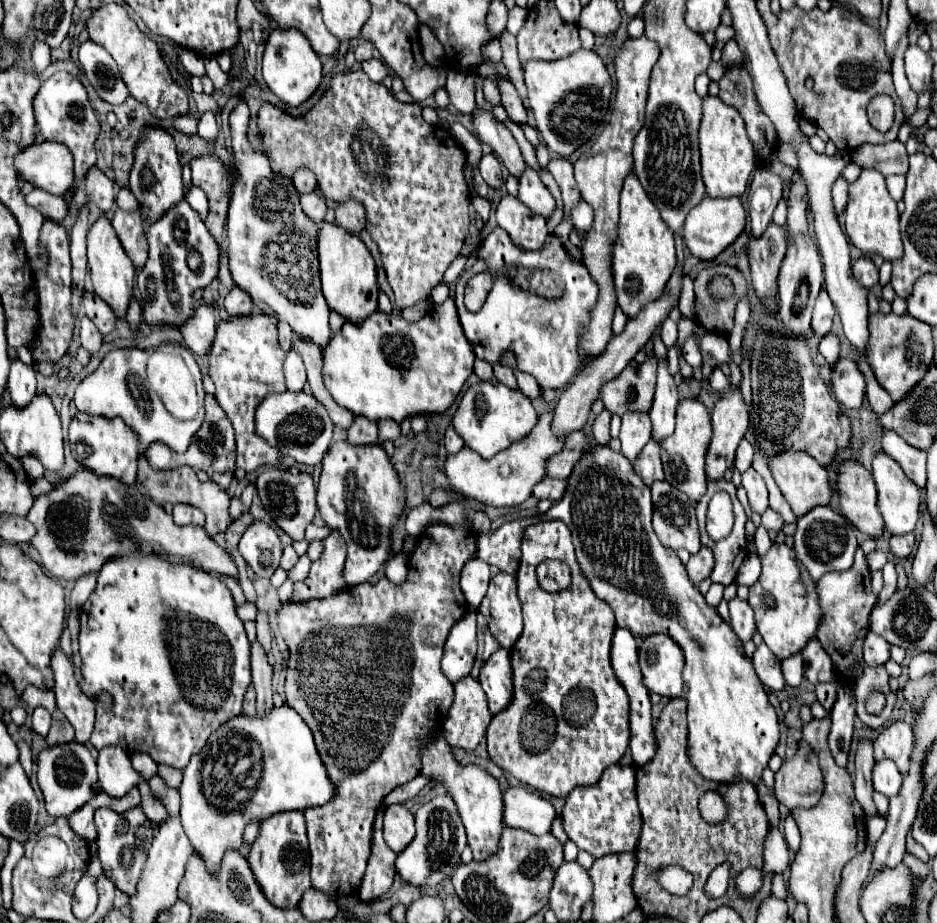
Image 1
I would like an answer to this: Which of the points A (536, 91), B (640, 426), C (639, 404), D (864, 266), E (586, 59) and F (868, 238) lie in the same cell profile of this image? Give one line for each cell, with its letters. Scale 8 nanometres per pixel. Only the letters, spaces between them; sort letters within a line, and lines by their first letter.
A E
B
C
D
F

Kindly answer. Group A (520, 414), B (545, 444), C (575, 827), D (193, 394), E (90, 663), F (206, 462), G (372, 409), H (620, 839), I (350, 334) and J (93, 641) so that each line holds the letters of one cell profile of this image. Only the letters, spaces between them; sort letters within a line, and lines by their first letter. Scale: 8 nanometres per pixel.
A
B
C H
D
E J
F
G I

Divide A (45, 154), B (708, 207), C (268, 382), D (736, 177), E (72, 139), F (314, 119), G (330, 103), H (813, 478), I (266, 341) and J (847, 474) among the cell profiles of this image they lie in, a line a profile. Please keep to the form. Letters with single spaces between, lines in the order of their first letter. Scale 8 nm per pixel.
A
B
C I
D
E
F G
H
J

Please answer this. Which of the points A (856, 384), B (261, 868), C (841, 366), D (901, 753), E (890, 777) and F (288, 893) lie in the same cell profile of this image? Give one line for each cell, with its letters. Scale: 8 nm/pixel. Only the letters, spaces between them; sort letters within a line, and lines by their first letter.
A C
B F
D
E

